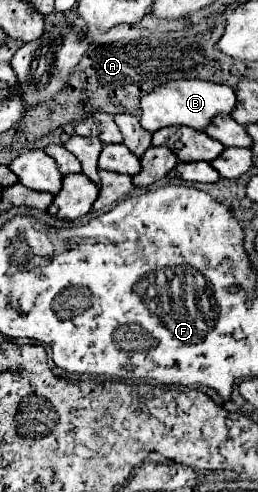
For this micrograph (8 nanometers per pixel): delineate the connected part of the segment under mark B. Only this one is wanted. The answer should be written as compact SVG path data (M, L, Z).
M179 79L165 83L159 91L151 91L141 99L141 127L149 133L155 133L161 127L185 125L197 131L205 131L209 121L217 115L231 113L235 109L235 91L227 85L217 85L201 79Z

